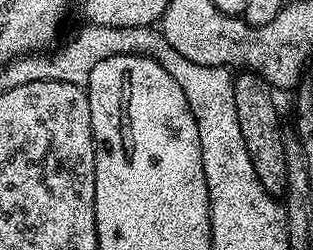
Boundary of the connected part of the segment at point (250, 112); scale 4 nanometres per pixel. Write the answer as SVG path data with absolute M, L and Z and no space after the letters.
M244 70L234 76L233 101L237 101L237 121L241 121L241 137L245 137L245 149L249 149L249 161L253 161L253 173L257 173L257 181L276 197L282 196L287 190L287 162L285 161L284 132L279 131L279 111L275 108L273 89L260 75Z

